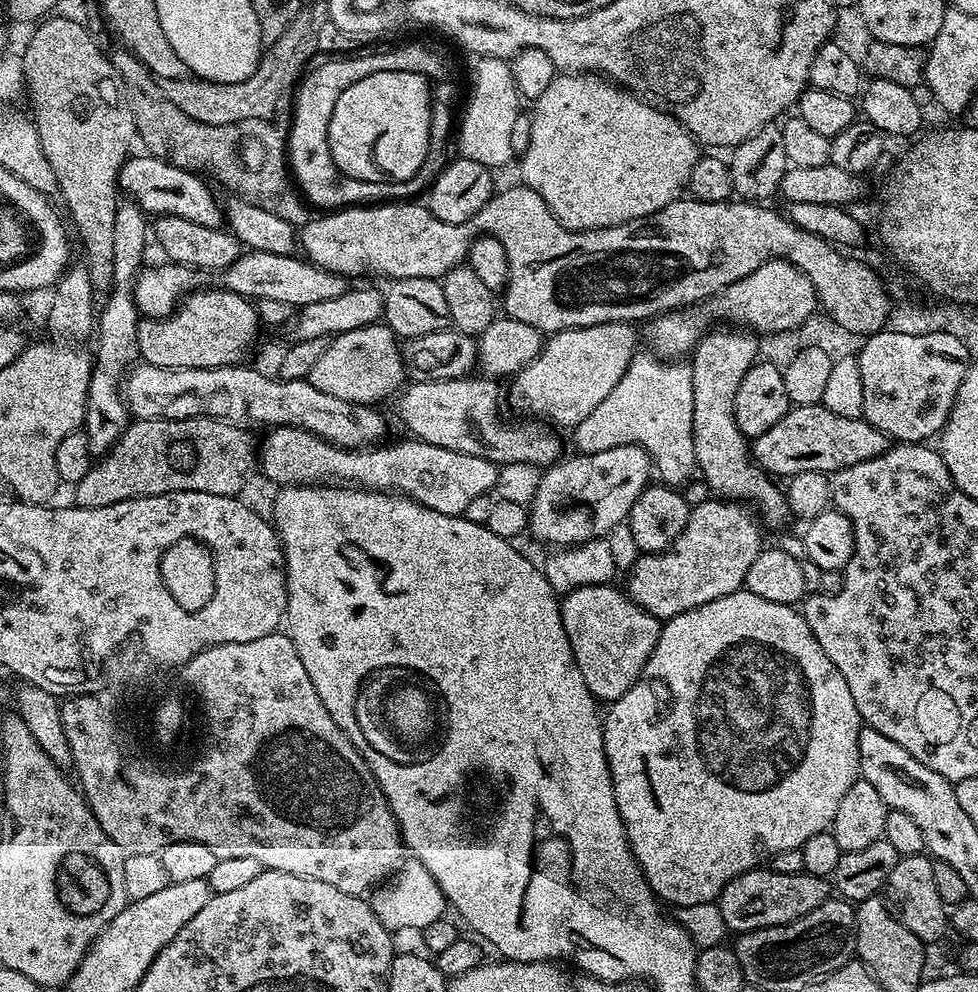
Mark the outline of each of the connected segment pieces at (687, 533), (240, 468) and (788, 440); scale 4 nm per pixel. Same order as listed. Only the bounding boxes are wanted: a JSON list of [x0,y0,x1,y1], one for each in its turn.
[[626,498,762,622],[72,416,258,508],[750,403,890,478]]

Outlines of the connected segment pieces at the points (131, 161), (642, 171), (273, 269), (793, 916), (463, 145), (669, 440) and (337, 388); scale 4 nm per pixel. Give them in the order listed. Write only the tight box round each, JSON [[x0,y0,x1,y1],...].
[[119,155,225,228],[519,74,702,232],[222,250,346,310],[718,866,830,934],[458,60,522,170],[574,350,696,488],[307,322,406,405]]

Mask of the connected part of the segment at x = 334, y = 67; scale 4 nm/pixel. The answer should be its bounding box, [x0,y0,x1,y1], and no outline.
[288,44,448,210]

